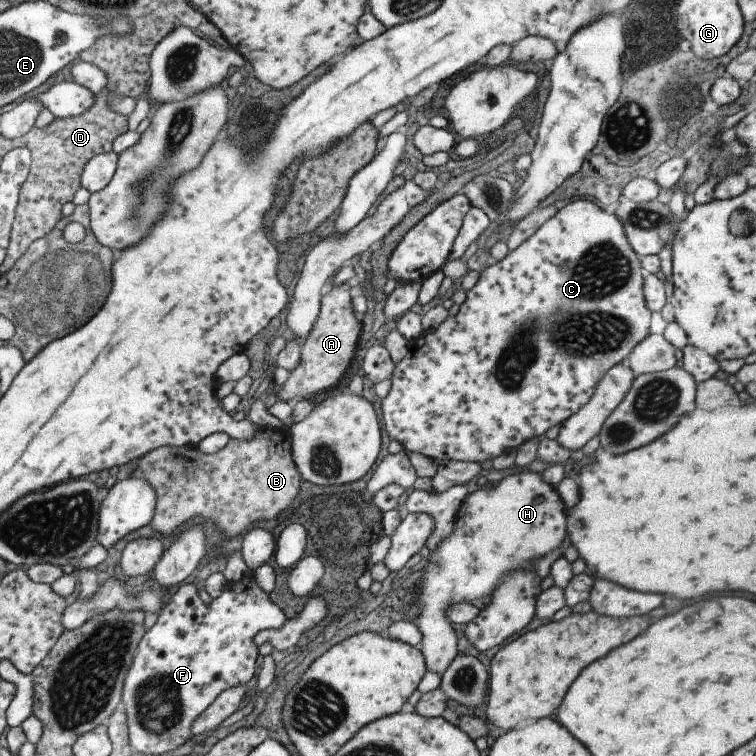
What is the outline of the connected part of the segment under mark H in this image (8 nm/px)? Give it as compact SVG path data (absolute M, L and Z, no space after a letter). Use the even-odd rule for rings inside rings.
M528 468L508 475L496 485L485 486L468 495L457 512L453 533L441 543L436 553L431 553L423 577L415 584L418 587L417 592L420 593L416 605L421 609L415 624L423 634L419 648L427 670L442 676L456 655L460 654L456 632L450 626L450 620L445 613L450 605L471 603L472 600L480 600L486 596L491 598L497 582L514 569L530 569L536 573L530 565L530 560L540 558L561 546L566 532L566 508L558 491L555 486L548 484L540 473L532 472Z

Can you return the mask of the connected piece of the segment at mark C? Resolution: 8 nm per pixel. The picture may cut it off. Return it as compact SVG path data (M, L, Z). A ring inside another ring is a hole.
M588 200L570 202L518 248L509 251L502 260L483 270L475 286L466 291L466 299L455 316L448 316L438 328L428 329L417 342L408 345L406 356L395 364L391 376L391 389L382 399L382 422L389 437L400 442L404 451L424 454L436 460L439 466L444 466L450 461L480 463L492 460L506 450L519 448L523 442L530 441L531 438L544 436L549 428L561 425L567 418L576 414L576 411L592 398L596 387L608 370L618 363L625 363L634 347L649 335L651 310L645 303L644 279L645 272L641 259L630 246L623 222L615 213L608 213L601 206ZM540 324L544 324L544 330L536 330Z

